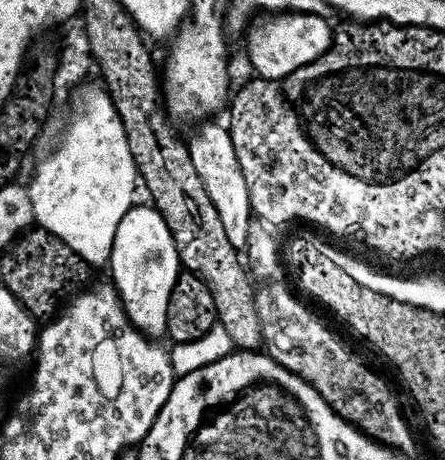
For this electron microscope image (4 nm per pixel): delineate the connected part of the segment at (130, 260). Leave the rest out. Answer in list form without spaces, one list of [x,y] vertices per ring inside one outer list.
[[[133,204],[122,216],[118,232],[114,232],[112,254],[107,265],[112,266],[111,285],[120,296],[128,318],[137,330],[149,336],[163,335],[168,329],[168,305],[176,277],[182,272],[180,257],[166,228],[166,220],[151,204]]]

